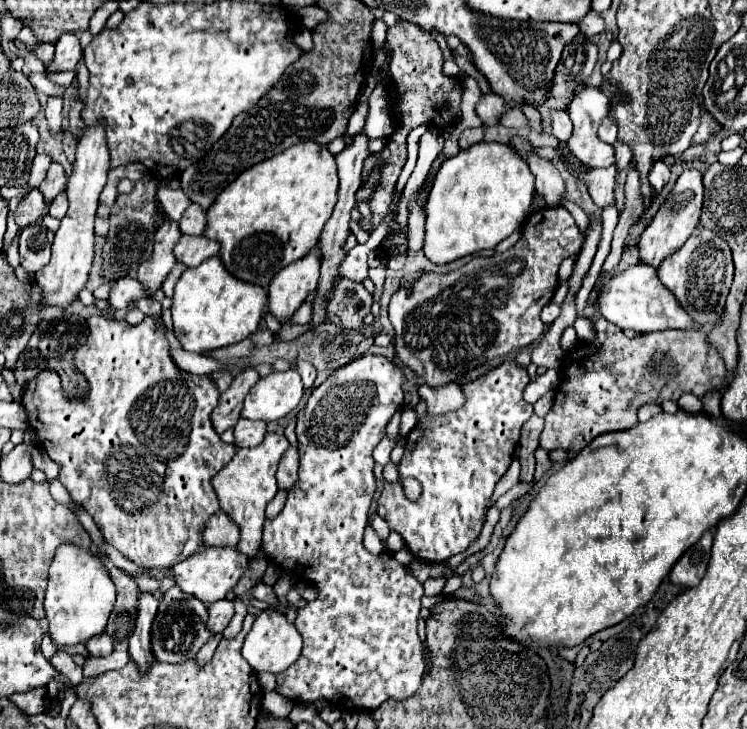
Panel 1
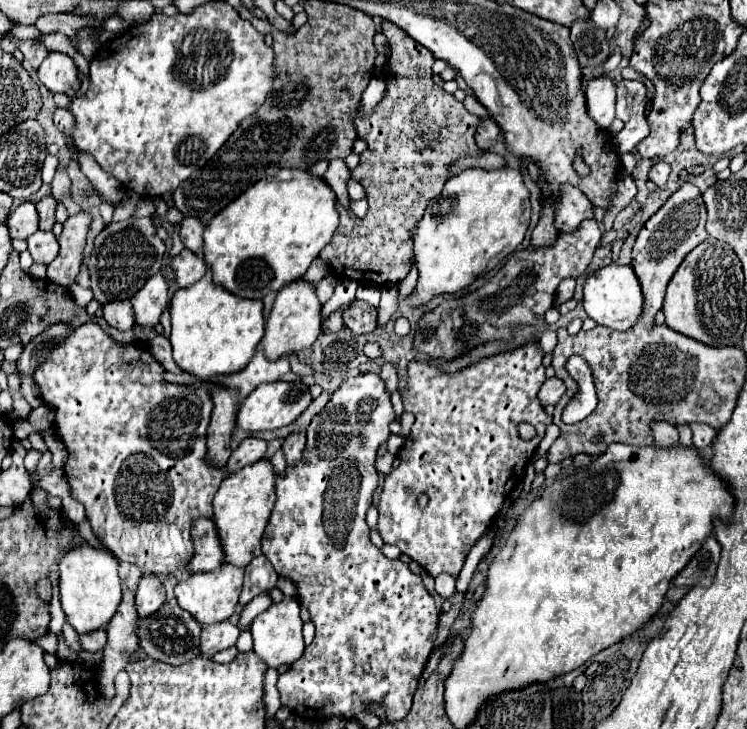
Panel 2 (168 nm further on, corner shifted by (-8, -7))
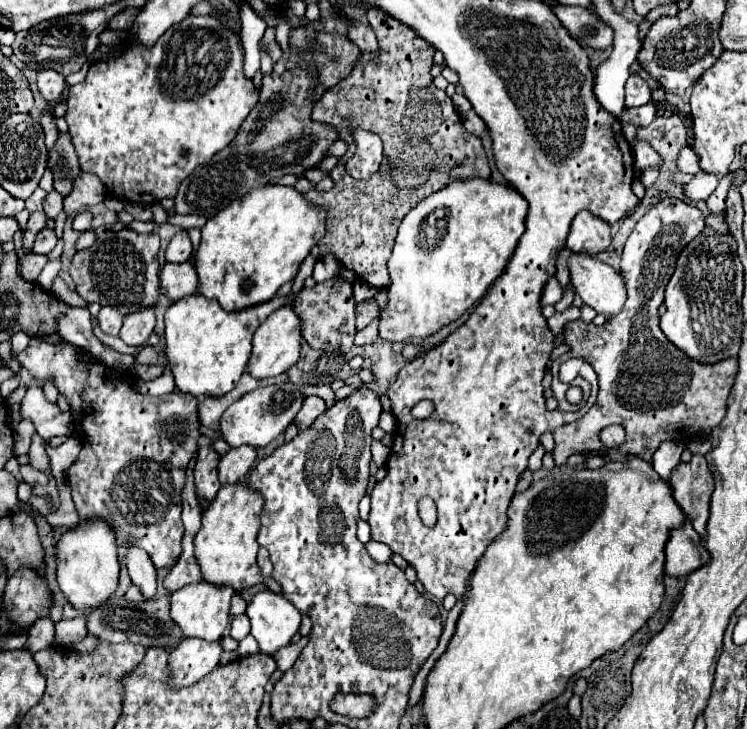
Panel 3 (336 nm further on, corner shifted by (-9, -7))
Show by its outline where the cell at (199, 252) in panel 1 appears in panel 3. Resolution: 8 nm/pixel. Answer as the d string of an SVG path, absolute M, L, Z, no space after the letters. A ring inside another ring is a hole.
M184 261L182 265L166 263L160 273L160 283L162 283L162 291L172 301L196 293L198 273L194 273L194 263L192 261Z

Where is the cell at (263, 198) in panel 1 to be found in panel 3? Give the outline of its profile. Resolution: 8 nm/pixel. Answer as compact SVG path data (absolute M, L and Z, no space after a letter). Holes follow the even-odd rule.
M264 185L234 201L222 213L216 213L202 227L202 241L194 257L200 279L200 293L206 299L216 299L226 311L238 311L250 305L270 301L280 285L292 281L314 245L326 235L326 209L304 199L300 191L286 185Z

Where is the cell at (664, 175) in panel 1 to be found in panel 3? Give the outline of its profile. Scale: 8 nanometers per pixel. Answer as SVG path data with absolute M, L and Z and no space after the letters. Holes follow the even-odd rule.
M634 141L632 153L634 153L634 165L640 171L644 171L648 167L654 167L654 169L662 167L662 157L646 141Z

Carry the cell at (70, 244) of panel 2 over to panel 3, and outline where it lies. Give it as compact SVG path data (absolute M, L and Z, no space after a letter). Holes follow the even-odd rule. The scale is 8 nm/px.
M62 259L48 261L48 265L42 269L42 273L40 273L40 277L38 277L38 285L42 285L42 289L50 291L50 287L52 287L52 281L58 277L60 269L62 269Z

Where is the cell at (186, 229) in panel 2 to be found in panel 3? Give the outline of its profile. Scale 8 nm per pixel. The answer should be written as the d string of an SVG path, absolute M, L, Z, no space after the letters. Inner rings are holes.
M178 231L166 249L166 261L182 263L190 259L190 253L192 253L192 241L188 231Z

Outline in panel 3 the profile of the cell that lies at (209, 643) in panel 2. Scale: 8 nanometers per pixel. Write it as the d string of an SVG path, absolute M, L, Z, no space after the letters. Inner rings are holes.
M190 637L170 653L170 673L174 687L186 687L210 673L222 655L222 643Z

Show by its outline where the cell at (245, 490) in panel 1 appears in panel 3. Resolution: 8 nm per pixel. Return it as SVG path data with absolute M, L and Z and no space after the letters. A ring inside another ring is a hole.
M238 481L234 485L220 487L216 499L202 515L202 527L194 537L196 545L196 561L202 569L204 581L214 585L232 585L236 591L252 587L256 583L266 583L270 589L274 587L278 593L278 583L272 579L264 579L256 565L258 543L256 535L260 529L262 515L262 493L254 493L246 481Z

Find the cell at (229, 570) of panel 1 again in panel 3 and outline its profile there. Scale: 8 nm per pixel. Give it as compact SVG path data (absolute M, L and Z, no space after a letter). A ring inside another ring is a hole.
M200 581L188 587L182 587L170 595L172 619L182 627L186 637L202 637L206 641L216 641L222 637L230 623L230 599L234 589L230 585L210 585L208 581Z

